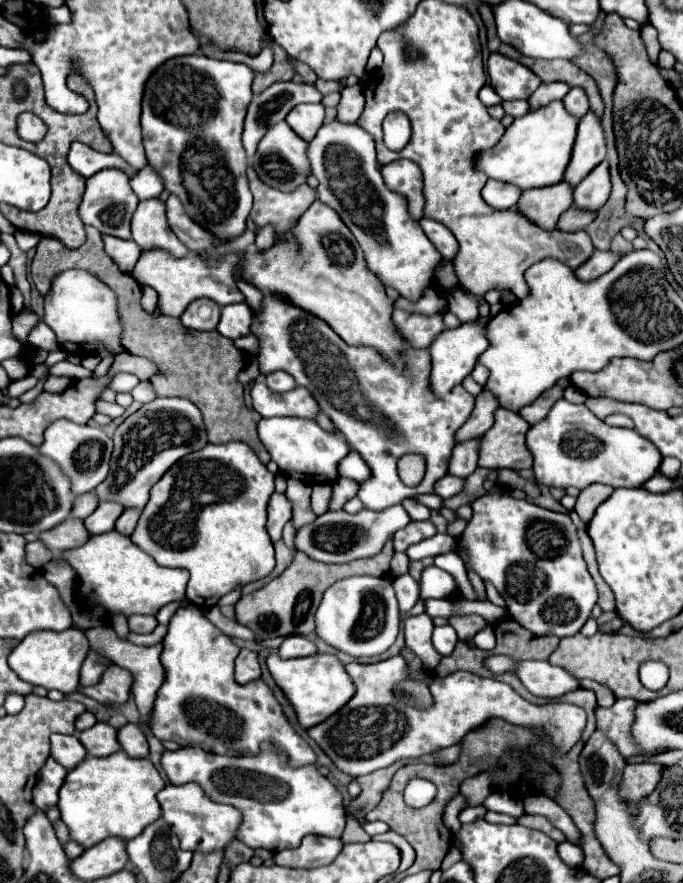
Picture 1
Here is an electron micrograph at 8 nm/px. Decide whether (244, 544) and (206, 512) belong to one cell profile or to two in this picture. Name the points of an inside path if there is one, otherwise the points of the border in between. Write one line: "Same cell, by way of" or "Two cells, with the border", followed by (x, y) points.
Same cell, by way of (217, 531)

